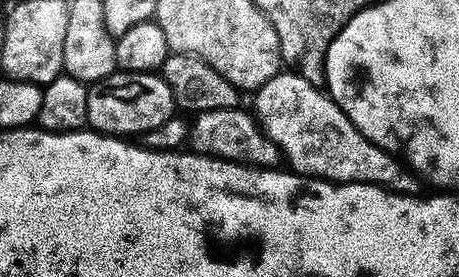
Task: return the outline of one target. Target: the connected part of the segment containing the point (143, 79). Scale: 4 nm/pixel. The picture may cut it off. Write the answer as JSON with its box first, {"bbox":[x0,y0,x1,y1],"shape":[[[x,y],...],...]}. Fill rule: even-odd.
{"bbox":[88,70,177,138],"shape":[[[117,70],[112,76],[99,80],[88,87],[89,110],[88,125],[94,131],[108,136],[135,138],[151,131],[161,122],[170,120],[176,115],[177,105],[169,86],[162,75],[153,72],[124,72]]]}

